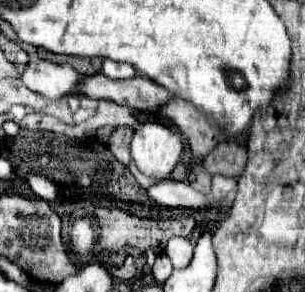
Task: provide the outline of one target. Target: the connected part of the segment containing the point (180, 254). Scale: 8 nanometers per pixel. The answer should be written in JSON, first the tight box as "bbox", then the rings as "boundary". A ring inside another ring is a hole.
{"bbox":[166,237,194,269],"boundary":[[[172,237],[166,245],[166,255],[172,261],[174,269],[184,269],[190,259],[192,259],[192,251],[194,251],[194,243],[186,237]]]}

